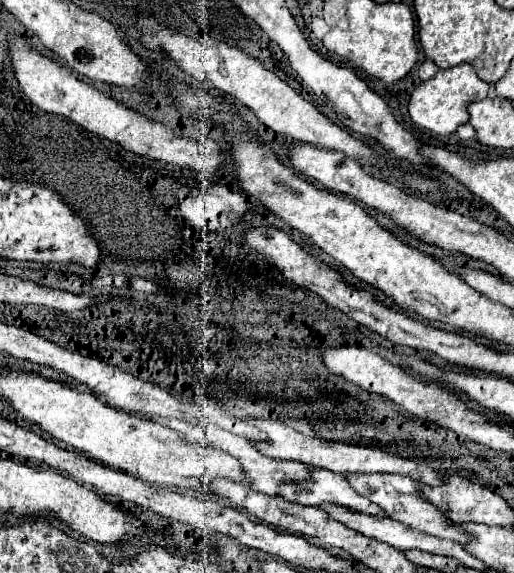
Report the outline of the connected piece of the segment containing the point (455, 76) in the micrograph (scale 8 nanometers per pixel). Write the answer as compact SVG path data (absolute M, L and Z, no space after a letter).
M470 63L456 65L452 69L438 71L430 81L420 83L408 101L410 119L436 135L450 135L458 129L458 125L468 123L468 105L474 101L482 101L488 95L488 83L484 83Z

